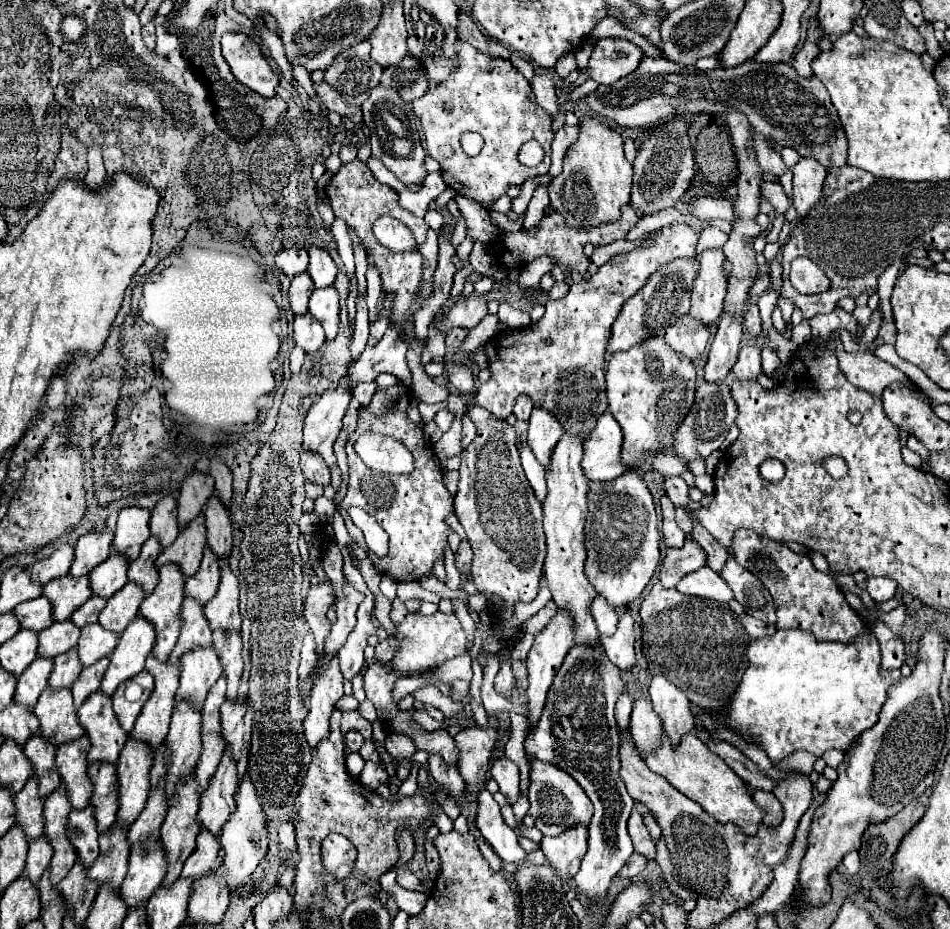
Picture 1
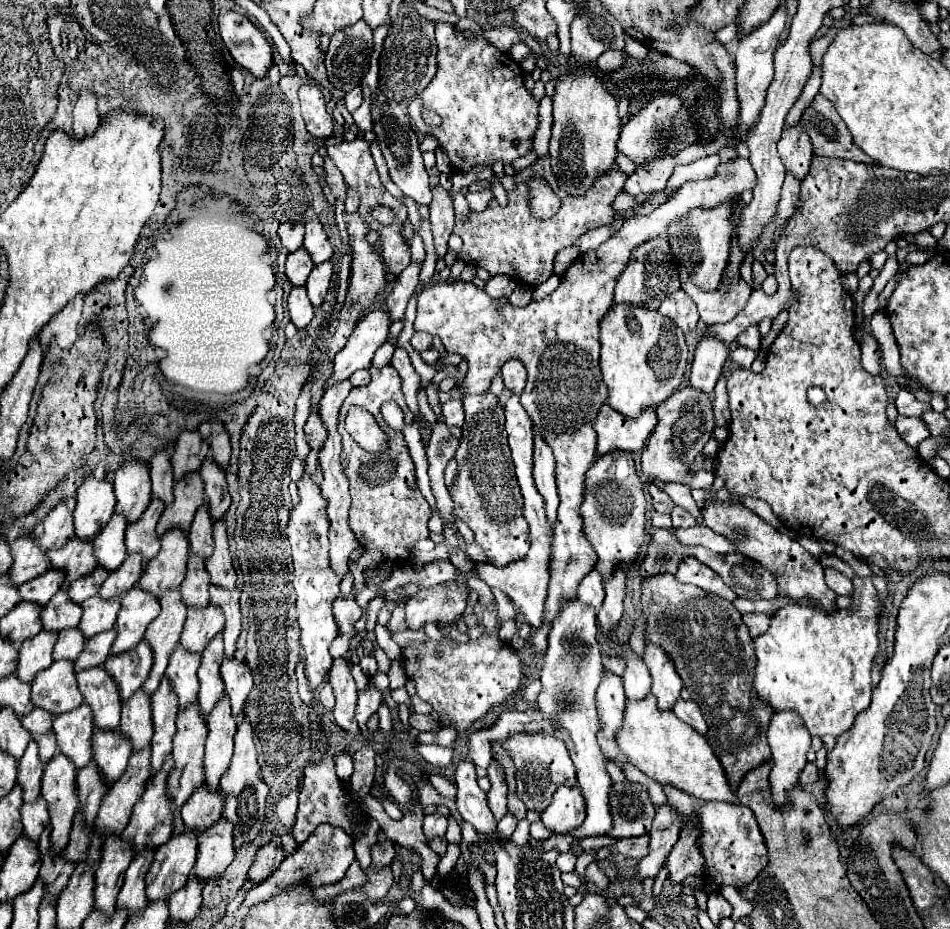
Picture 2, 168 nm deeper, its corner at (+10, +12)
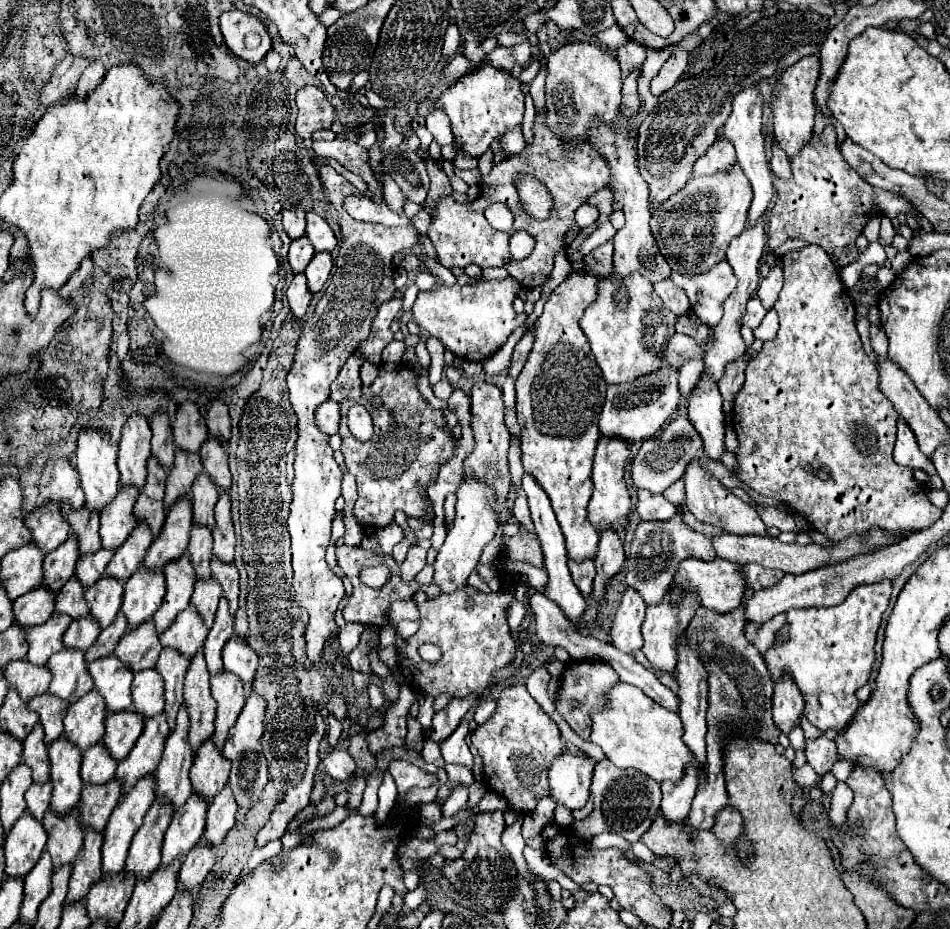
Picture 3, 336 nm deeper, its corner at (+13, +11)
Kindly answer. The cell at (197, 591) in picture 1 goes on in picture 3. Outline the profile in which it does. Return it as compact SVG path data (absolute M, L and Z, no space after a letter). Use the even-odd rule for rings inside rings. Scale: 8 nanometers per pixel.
M202 472L196 478L196 484L192 484L192 514L194 524L214 528L214 504L218 500L218 488L212 486L212 480L208 480L208 474Z

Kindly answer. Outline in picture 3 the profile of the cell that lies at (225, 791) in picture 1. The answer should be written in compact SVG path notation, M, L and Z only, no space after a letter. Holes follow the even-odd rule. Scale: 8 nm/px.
M222 672L220 676L212 676L210 678L210 686L212 686L212 696L218 704L216 708L216 720L214 720L214 736L212 742L218 750L224 748L228 730L232 728L232 724L236 722L238 714L244 708L244 690L240 680L236 680L236 676L232 676L230 672Z

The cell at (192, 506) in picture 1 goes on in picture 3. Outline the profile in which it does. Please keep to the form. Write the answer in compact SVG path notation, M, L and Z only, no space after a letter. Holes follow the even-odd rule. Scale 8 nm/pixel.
M184 402L172 424L174 430L174 446L184 452L198 452L200 446L208 440L208 428L198 412L198 406L192 402Z

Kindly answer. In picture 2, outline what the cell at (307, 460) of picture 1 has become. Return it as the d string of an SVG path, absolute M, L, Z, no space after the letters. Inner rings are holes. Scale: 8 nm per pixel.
M311 413L307 423L305 423L305 437L307 437L307 443L311 449L317 449L325 443L327 439L327 427L321 419L319 413Z

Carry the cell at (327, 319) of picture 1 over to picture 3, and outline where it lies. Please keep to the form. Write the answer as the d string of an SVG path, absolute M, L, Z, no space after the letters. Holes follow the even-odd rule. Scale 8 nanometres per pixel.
M318 252L314 254L314 258L310 260L308 268L304 270L306 278L308 278L308 290L312 294L318 294L324 286L324 282L328 280L328 274L332 270L332 258L328 252Z

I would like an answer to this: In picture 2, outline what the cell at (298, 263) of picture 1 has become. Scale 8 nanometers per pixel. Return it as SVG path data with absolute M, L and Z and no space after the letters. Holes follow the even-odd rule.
M283 223L281 227L279 227L279 237L281 237L281 243L289 249L289 251L295 251L295 249L299 249L301 245L303 245L303 235L305 235L305 231L303 231L303 223Z

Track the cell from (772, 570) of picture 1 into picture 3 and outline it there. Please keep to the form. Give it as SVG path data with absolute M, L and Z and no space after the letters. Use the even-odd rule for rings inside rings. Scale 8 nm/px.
M692 462L686 468L684 474L684 482L686 482L686 508L700 520L700 522L708 522L712 526L722 528L728 534L736 534L736 536L768 536L766 532L766 524L760 520L758 512L742 502L740 498L736 498L728 488L724 488L720 482L716 482L708 472L704 472L696 462Z

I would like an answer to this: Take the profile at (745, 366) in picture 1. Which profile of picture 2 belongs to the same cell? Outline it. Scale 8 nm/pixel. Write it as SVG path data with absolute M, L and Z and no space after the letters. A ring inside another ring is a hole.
M747 327L747 331L743 331L739 337L737 337L739 345L743 347L749 347L753 351L759 351L759 341L761 341L761 333L759 333L759 327Z

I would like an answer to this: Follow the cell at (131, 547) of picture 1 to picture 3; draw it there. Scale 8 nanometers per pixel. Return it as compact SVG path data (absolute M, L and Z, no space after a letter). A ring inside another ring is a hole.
M132 414L122 428L122 440L118 450L118 470L120 486L134 486L136 490L144 488L148 476L148 458L150 454L150 426L146 418Z

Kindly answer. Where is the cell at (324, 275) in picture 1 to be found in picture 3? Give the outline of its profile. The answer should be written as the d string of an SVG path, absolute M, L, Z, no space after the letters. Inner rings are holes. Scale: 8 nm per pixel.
M314 212L306 214L306 236L316 252L332 252L334 246L338 244L328 222Z

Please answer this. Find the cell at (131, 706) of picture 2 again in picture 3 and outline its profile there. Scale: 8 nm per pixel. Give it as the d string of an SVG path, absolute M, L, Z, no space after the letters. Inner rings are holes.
M144 670L134 674L132 708L146 720L164 712L164 686L162 676L156 670Z

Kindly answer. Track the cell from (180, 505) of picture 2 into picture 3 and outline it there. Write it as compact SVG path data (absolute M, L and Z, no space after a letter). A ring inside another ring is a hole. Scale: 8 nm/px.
M176 450L174 466L172 466L172 470L168 472L168 478L166 478L164 506L170 508L172 504L176 504L176 500L186 498L190 494L192 482L200 476L202 470L204 468L200 464L200 456L198 454Z

